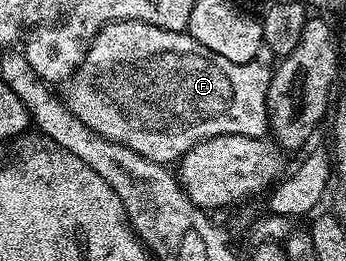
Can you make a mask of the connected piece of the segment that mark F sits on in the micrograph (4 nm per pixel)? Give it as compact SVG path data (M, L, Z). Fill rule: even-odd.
M117 19L106 23L104 28L94 37L90 45L88 55L82 61L82 65L74 72L72 78L63 84L62 98L70 113L78 117L83 125L88 126L102 138L126 146L142 157L150 161L165 165L172 165L179 161L194 145L206 141L210 137L222 137L223 135L241 135L242 137L264 137L269 134L268 126L268 90L272 80L272 71L264 68L260 61L251 63L235 63L226 61L226 57L218 57L218 53L210 53L206 45L202 45L199 39L190 37L184 31L171 31L170 29L158 29L158 25L146 25L142 21L130 21L129 19Z

